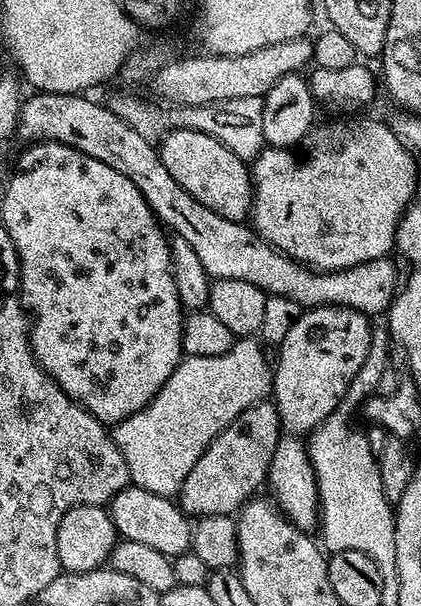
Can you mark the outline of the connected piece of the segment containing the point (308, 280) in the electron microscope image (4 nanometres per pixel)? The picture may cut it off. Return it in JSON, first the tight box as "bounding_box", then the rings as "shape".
{"bounding_box":[16,91,401,317],"shape":[[[40,91],[32,94],[34,97],[24,102],[21,106],[21,120],[17,122],[16,136],[22,137],[25,143],[38,141],[58,141],[67,147],[83,151],[91,158],[99,159],[115,171],[127,176],[139,188],[140,193],[152,211],[168,230],[173,229],[173,233],[187,241],[195,250],[195,255],[202,260],[204,270],[209,277],[214,280],[223,278],[243,279],[249,283],[254,283],[267,295],[287,297],[297,303],[303,309],[317,308],[321,305],[339,305],[349,309],[358,310],[369,317],[375,314],[388,312],[396,297],[401,277],[397,275],[397,269],[392,262],[392,258],[380,257],[369,260],[367,263],[357,264],[355,267],[340,269],[339,272],[324,272],[312,270],[302,263],[291,260],[288,256],[278,252],[273,246],[266,243],[248,225],[238,221],[223,219],[215,214],[209,207],[203,207],[194,196],[184,191],[176,183],[175,177],[163,165],[158,148],[143,138],[131,125],[121,120],[110,108],[101,102],[93,101],[92,96],[80,93],[42,93]]]}

